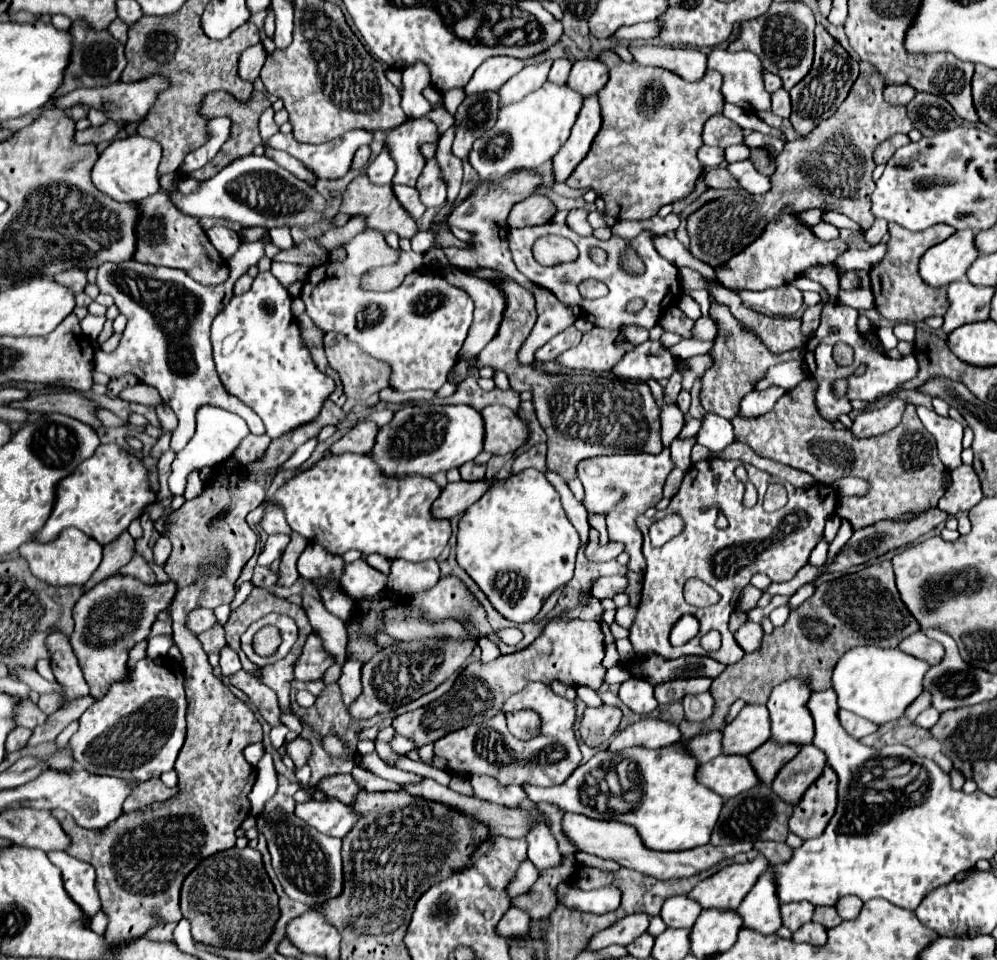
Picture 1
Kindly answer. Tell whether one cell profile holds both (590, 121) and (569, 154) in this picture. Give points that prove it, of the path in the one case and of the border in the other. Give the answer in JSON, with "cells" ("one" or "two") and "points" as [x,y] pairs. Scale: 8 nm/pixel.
{"cells":"one","points":[[584,140]]}

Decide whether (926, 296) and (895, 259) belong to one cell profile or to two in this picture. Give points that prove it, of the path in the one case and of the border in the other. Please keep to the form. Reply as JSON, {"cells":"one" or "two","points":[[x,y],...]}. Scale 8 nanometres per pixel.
{"cells":"one","points":[[911,280]]}

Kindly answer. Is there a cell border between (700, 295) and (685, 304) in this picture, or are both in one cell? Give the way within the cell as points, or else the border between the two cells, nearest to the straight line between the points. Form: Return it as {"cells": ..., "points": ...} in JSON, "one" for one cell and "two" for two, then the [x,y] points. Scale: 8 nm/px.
{"cells":"two","points":[[682,294],[687,294],[688,296],[691,296],[694,300],[696,300],[699,303],[699,306],[701,306],[701,312],[703,314],[703,317]]}

